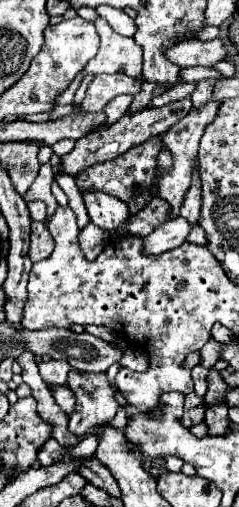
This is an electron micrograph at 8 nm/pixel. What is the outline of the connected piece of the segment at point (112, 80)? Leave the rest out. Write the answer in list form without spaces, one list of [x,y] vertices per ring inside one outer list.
[[[102,74],[94,76],[94,80],[88,86],[86,98],[82,102],[82,108],[86,112],[100,112],[108,100],[112,100],[118,94],[130,94],[136,96],[142,88],[142,80],[126,76],[126,74]]]

